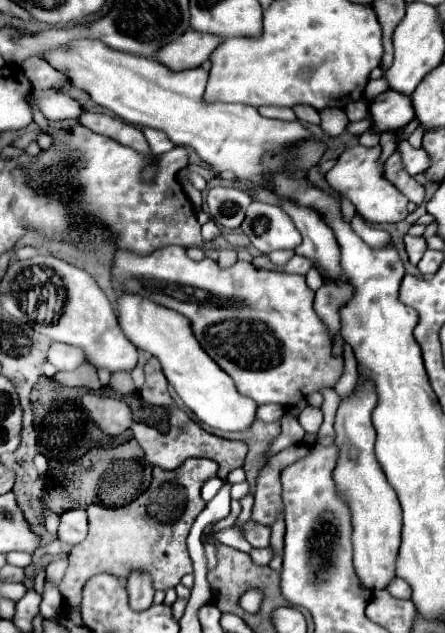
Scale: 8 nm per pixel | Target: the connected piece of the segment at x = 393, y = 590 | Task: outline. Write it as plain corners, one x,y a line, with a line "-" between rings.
394,577
394,581
390,581
390,585
388,585
388,593
392,595
392,597
396,597
396,599
410,599
412,595
412,591
410,591
412,587
404,581
404,579
398,579
398,577

